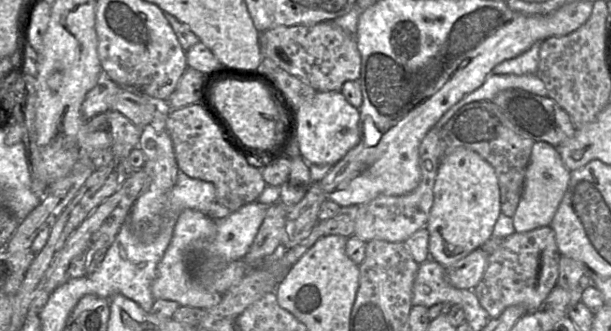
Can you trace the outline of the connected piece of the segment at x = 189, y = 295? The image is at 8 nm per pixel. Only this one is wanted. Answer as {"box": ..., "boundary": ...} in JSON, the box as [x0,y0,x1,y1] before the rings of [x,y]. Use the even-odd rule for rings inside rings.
{"box":[152,202,269,310],"boundary":[[[252,202],[223,219],[212,219],[206,213],[184,209],[177,219],[171,241],[157,267],[157,275],[152,283],[154,299],[176,301],[180,306],[190,306],[207,310],[222,300],[223,295],[206,289],[189,271],[188,257],[194,251],[201,251],[209,269],[222,269],[228,263],[243,259],[257,235],[269,205]]]}

